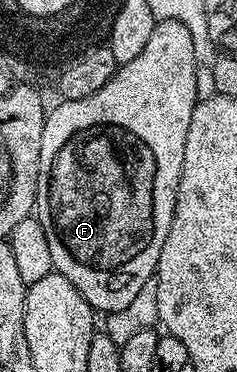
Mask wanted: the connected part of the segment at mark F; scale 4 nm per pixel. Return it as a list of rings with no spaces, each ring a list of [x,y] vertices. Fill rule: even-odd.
[[[173,18],[157,21],[154,32],[150,32],[150,41],[134,60],[123,63],[116,75],[94,96],[86,100],[73,102],[61,101],[47,111],[42,128],[42,144],[40,145],[40,163],[38,164],[38,192],[36,193],[36,209],[34,216],[46,228],[46,241],[50,244],[50,256],[55,273],[66,276],[78,292],[91,304],[93,311],[111,312],[121,310],[142,290],[142,284],[153,281],[158,256],[162,252],[162,244],[166,244],[166,236],[170,232],[170,224],[174,220],[174,204],[178,184],[182,176],[182,156],[186,152],[186,132],[190,132],[190,116],[194,112],[198,99],[196,96],[196,57],[194,56],[194,40],[190,40],[190,32],[186,32],[186,24]]]

